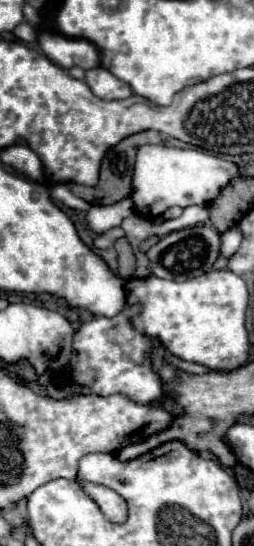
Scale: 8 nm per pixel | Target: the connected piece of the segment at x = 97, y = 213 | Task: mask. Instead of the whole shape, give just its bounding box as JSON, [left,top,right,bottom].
[87,198,131,234]

